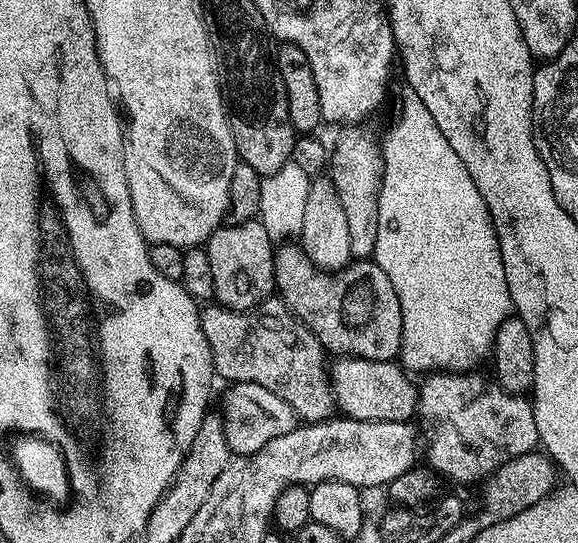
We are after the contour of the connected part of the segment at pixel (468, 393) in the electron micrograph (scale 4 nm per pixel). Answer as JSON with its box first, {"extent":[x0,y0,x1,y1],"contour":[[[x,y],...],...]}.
{"extent":[417,371,540,483],"contour":[[[440,371],[438,373],[431,373],[426,376],[427,379],[422,384],[421,382],[417,387],[417,423],[418,430],[421,432],[421,439],[427,442],[427,461],[426,466],[430,468],[436,476],[444,475],[447,479],[452,479],[455,483],[475,483],[486,481],[491,478],[499,467],[504,467],[506,463],[513,461],[527,455],[529,452],[536,450],[540,446],[539,434],[537,433],[537,421],[535,420],[535,409],[530,398],[523,395],[514,395],[512,391],[506,391],[504,387],[500,387],[498,383],[487,379],[483,375],[475,375],[476,373],[452,373],[449,371]]]}

